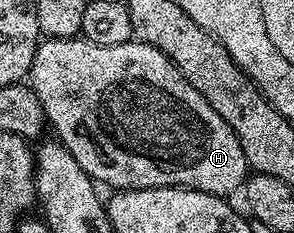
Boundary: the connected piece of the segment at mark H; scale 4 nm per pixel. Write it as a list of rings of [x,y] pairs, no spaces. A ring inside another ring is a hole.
[[[82,36],[66,37],[65,39],[48,37],[40,40],[39,46],[35,48],[29,85],[35,90],[37,99],[43,105],[43,113],[47,116],[50,128],[55,128],[54,136],[63,142],[63,146],[70,151],[73,159],[77,159],[77,163],[81,163],[81,167],[91,178],[96,182],[104,181],[105,184],[112,185],[110,187],[112,190],[182,187],[227,199],[232,196],[230,193],[235,193],[238,189],[240,192],[249,177],[245,151],[241,151],[241,143],[237,139],[237,135],[233,135],[229,123],[225,119],[221,119],[221,115],[217,115],[217,111],[213,111],[213,107],[209,107],[209,103],[201,95],[201,91],[197,91],[197,87],[193,87],[193,83],[189,83],[189,79],[185,79],[185,75],[181,75],[179,68],[161,50],[149,43],[132,39],[125,43],[117,43],[117,47],[105,47],[88,41]]]

